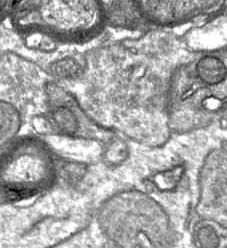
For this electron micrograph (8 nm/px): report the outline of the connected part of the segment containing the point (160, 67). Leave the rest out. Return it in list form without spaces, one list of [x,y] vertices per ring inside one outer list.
[[[150,31],[136,40],[119,42],[85,53],[85,66],[78,78],[52,79],[70,93],[84,113],[99,126],[118,132],[119,138],[133,139],[149,147],[159,147],[171,136],[169,127],[169,89],[174,73],[189,64],[196,53],[176,38],[163,31]]]

